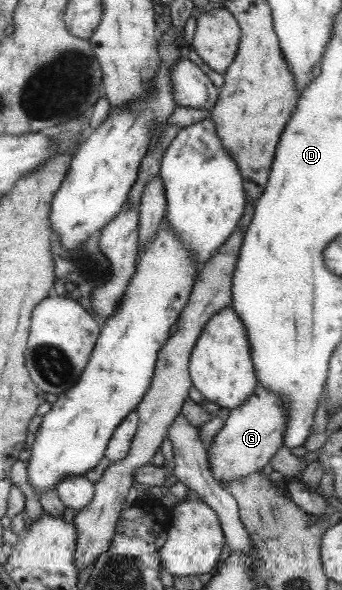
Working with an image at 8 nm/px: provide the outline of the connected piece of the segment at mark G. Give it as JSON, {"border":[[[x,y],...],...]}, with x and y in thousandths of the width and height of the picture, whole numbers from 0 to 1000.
{"border":[[[751,656],[705,688],[667,698],[646,729],[602,756],[608,795],[646,827],[658,829],[667,817],[763,798],[810,763],[825,759],[842,702],[830,698],[819,676],[816,668]]]}

